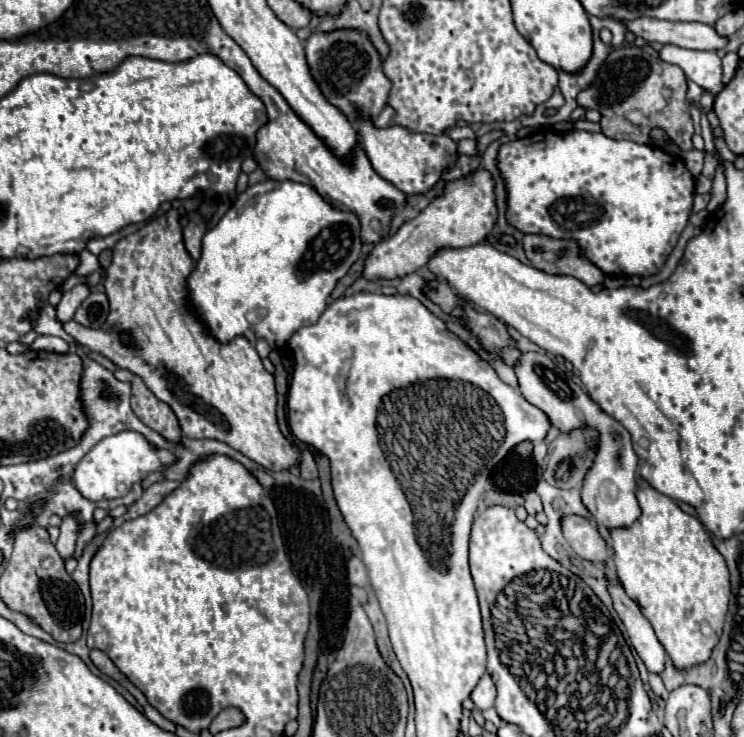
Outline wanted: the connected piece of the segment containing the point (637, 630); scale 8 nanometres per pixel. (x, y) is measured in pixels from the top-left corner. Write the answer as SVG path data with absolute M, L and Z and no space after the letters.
M606 574L606 580L608 580L608 592L612 596L614 608L626 626L626 632L628 632L628 638L630 638L634 650L638 652L638 656L642 658L642 662L646 664L646 668L650 672L662 672L666 652L664 652L662 644L658 642L652 624L642 614L640 606L624 592L624 588L620 586L620 582L616 578Z

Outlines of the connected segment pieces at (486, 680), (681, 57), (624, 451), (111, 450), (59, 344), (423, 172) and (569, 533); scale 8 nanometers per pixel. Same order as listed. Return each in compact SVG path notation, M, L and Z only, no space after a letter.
M484 674L480 678L480 682L476 684L476 688L472 690L472 702L476 704L478 710L486 710L486 708L492 708L494 706L494 700L496 700L496 686L492 682L492 678L488 674Z
M664 46L660 50L660 56L664 62L678 64L686 78L696 82L700 88L708 90L712 98L718 96L718 92L724 88L722 82L722 60L716 52L698 52L698 50L684 50L678 46Z
M526 352L520 358L520 364L514 368L522 396L540 408L550 424L560 432L568 434L576 428L592 428L598 432L598 448L596 460L592 468L588 468L582 482L582 504L588 508L592 520L598 526L608 530L612 528L630 528L640 516L640 504L636 500L636 468L638 456L632 448L632 438L628 430L612 416L608 416L576 382L570 380L566 372L562 372L556 362L552 362L546 354Z
M120 432L110 438L98 442L74 468L74 486L78 492L88 500L110 500L126 496L134 482L140 482L150 472L158 472L160 468L174 462L172 452L168 450L154 450L148 440L138 432Z
M39 335L30 345L30 349L65 354L69 351L69 344L55 336Z
M372 120L356 122L356 126L362 136L364 152L370 158L374 170L406 194L426 194L428 190L436 188L442 178L442 172L452 168L458 158L458 146L446 134L414 134L402 126L388 126L384 130L376 130L372 126Z
M568 514L564 516L564 520L560 520L560 526L564 538L578 556L590 562L606 562L606 540L598 534L598 528L590 520L586 520L584 516Z

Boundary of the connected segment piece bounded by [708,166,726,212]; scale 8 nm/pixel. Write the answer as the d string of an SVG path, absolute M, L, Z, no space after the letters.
M718 166L718 174L712 182L712 200L708 204L708 210L714 212L716 208L720 208L726 200L726 182L724 182L724 174L722 174L722 166Z

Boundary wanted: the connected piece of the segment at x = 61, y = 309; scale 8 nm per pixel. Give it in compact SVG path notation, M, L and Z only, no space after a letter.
M74 286L72 290L68 290L68 292L64 292L62 294L62 300L60 300L60 304L56 306L56 320L60 322L60 324L64 324L64 322L70 322L72 318L74 318L74 312L76 312L76 308L84 302L84 298L90 294L90 288L88 286Z

